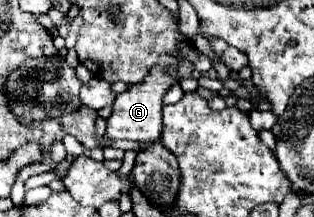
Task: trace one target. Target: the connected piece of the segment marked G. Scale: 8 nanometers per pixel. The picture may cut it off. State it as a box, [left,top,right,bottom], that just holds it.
[107,71,173,143]

